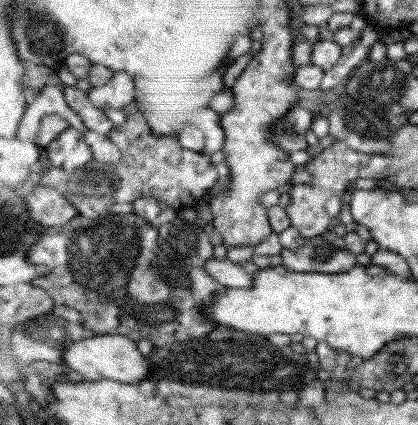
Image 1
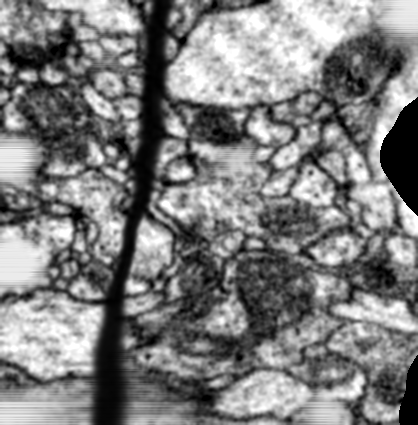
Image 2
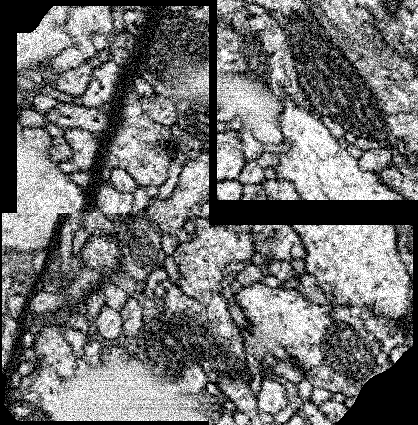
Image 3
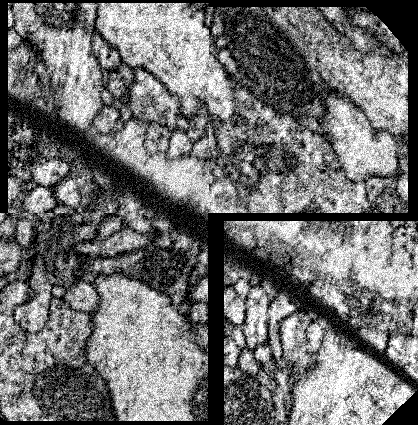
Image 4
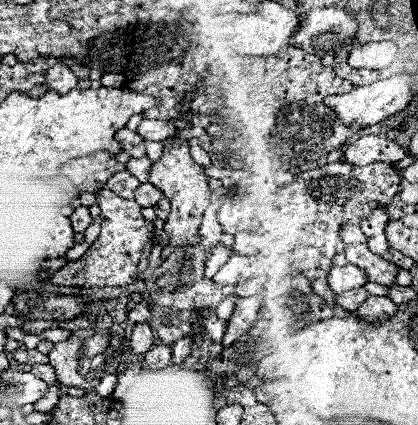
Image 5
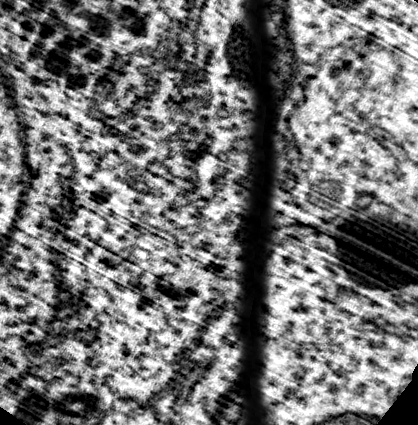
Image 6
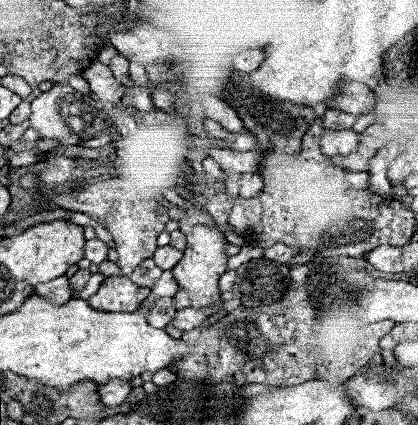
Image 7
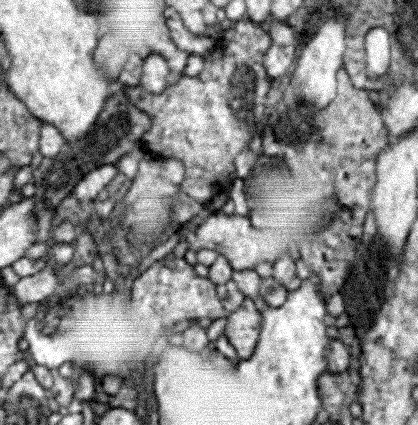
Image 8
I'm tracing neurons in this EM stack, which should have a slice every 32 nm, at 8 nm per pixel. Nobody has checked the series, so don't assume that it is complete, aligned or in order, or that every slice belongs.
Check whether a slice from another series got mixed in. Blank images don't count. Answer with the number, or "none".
6

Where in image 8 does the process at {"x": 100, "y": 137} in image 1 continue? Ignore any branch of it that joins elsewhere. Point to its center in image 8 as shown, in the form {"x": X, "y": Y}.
{"x": 195, "y": 66}

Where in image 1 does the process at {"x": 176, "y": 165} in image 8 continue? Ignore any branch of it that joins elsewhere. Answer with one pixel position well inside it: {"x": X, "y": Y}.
{"x": 192, "y": 139}

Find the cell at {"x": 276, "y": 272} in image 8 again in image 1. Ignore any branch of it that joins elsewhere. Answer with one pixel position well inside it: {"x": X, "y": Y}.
{"x": 224, "y": 272}

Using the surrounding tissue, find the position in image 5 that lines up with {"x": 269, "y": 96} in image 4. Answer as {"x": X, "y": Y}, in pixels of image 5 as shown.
{"x": 164, "y": 61}

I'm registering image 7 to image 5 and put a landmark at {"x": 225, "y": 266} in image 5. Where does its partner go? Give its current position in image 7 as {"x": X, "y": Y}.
{"x": 222, "y": 168}

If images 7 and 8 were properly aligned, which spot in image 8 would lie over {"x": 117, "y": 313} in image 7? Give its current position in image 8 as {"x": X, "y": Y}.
{"x": 261, "y": 334}

